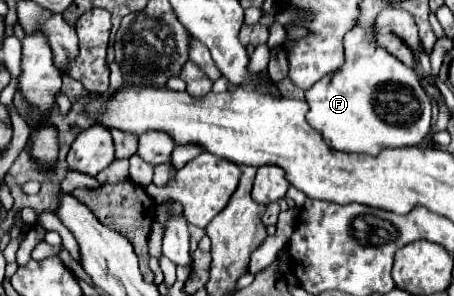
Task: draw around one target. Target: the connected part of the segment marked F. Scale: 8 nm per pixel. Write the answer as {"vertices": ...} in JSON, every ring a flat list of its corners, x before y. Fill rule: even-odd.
{"vertices":[[352,28,344,34,344,66,306,90,310,126,322,132,330,148,340,152,376,156,388,146,416,146,430,130,432,100,424,92,416,72,398,62,384,48,378,48,372,42,372,34,374,28]]}

